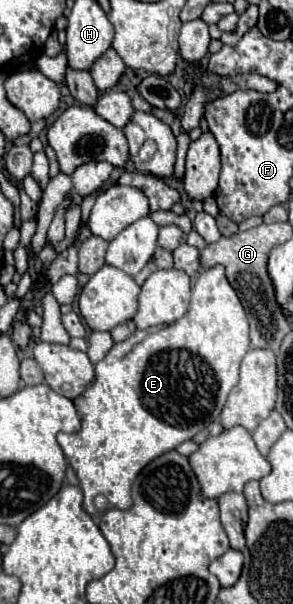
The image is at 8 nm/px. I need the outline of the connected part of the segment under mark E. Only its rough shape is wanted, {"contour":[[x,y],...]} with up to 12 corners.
{"contour":[[204,270],[186,316],[134,332],[58,444],[84,510],[130,508],[140,470],[216,422],[250,350]]}

